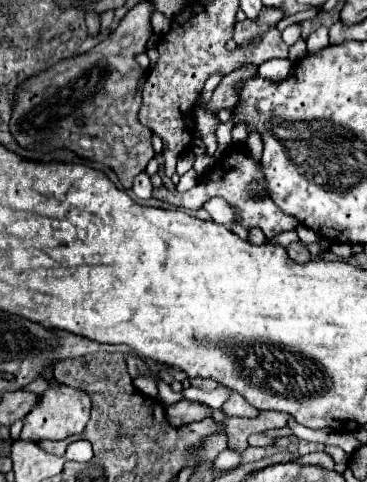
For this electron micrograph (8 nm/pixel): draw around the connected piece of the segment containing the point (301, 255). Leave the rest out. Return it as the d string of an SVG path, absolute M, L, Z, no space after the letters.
M290 243L288 247L286 247L286 253L288 253L288 257L292 259L292 261L296 261L296 263L306 263L306 259L310 259L310 251L308 251L308 247L304 245L304 243Z

